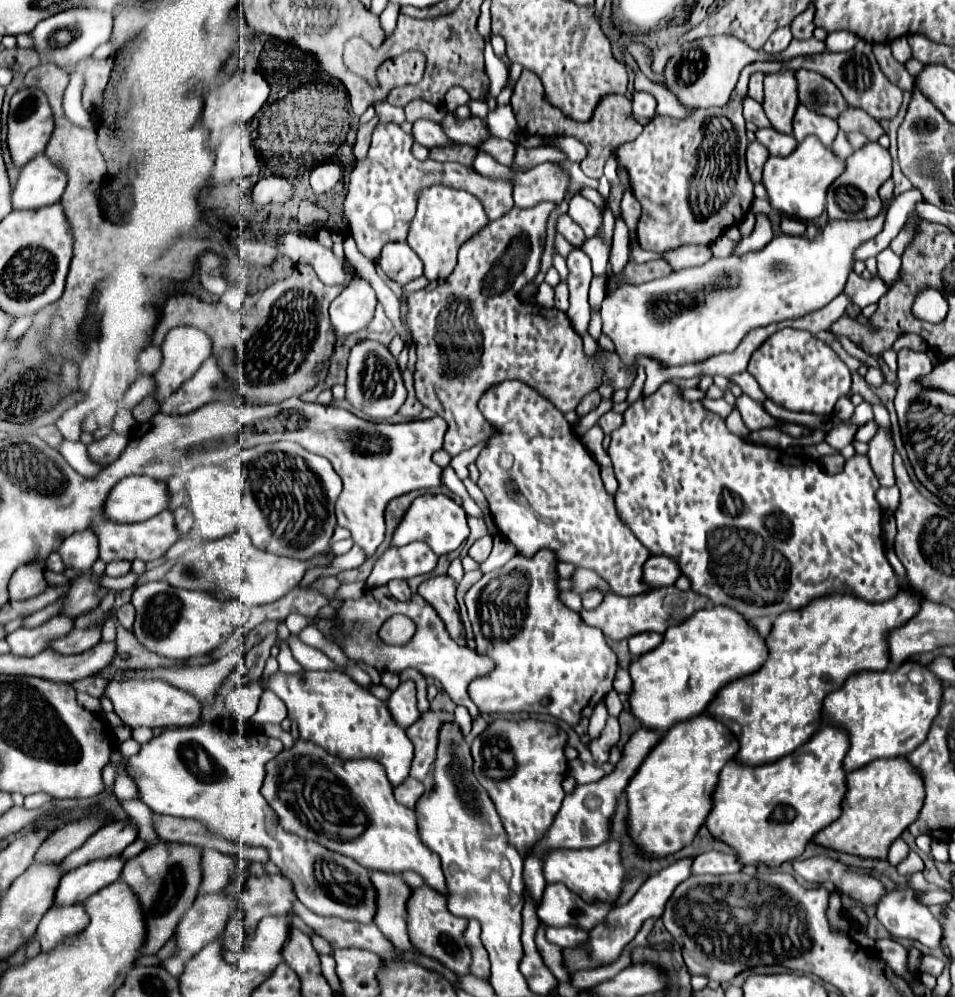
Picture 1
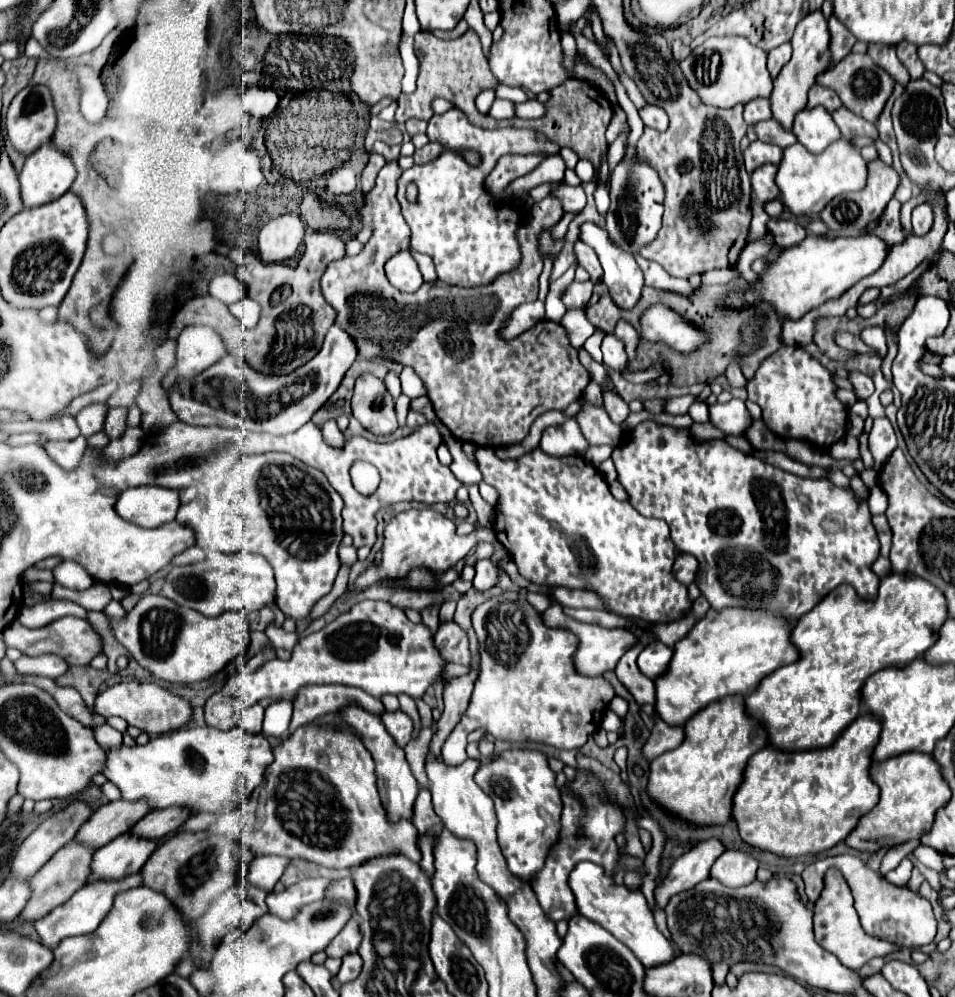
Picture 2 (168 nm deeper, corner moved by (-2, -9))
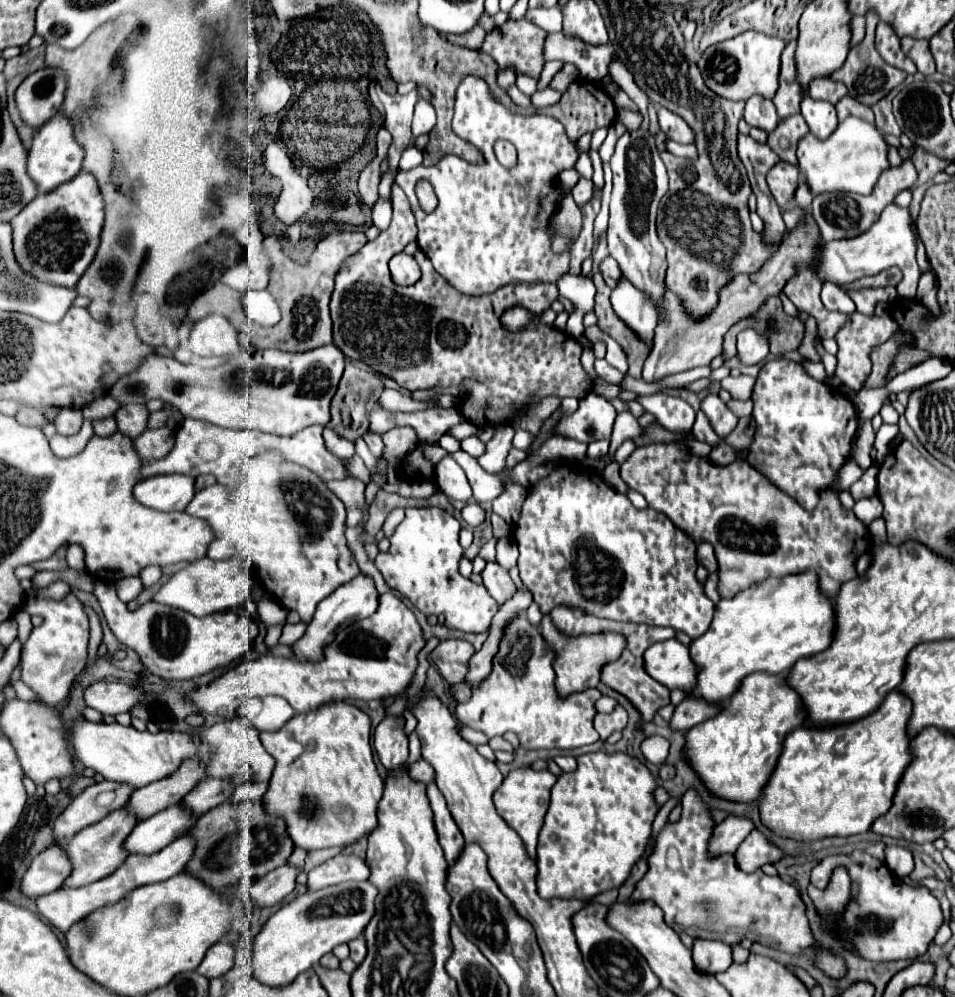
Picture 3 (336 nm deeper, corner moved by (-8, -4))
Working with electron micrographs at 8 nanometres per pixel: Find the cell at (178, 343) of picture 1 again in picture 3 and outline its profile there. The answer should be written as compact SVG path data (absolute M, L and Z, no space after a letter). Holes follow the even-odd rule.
M214 313L194 325L188 347L194 355L200 355L200 357L232 355L240 351L236 335L238 333L234 325L230 325L226 317Z

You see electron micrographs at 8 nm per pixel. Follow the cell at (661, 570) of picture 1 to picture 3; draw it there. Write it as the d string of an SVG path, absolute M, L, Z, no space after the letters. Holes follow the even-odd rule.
M702 541L702 543L698 543L698 559L702 561L702 565L710 571L710 573L714 573L716 569L718 569L718 563L716 563L716 557L714 557L714 549L712 549L712 545L710 543L706 543L706 541Z

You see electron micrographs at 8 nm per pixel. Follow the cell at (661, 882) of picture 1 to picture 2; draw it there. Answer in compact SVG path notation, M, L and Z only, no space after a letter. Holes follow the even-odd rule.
M706 840L694 846L690 852L682 854L662 878L662 882L654 890L654 900L658 908L666 908L668 900L674 894L690 890L708 878L712 864L724 852L724 846L718 840Z

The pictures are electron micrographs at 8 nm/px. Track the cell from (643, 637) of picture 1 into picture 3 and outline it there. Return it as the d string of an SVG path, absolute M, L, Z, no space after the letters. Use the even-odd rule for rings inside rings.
M678 639L654 643L644 653L644 661L646 673L666 685L670 691L680 689L684 693L690 693L696 687L700 667L692 661L688 647Z

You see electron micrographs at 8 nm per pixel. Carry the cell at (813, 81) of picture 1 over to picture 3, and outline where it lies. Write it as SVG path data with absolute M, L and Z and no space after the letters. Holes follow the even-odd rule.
M818 77L808 85L808 95L812 99L822 99L830 103L838 103L846 93L848 93L846 85L832 81L830 77Z

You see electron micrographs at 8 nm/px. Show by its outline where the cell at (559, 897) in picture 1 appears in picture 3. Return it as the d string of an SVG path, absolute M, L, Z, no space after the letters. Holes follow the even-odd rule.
M598 751L598 753L580 755L578 757L578 769L574 773L562 773L558 783L552 787L550 809L546 813L546 821L544 821L544 827L540 831L538 857L536 857L536 863L538 863L538 893L540 893L540 897L544 897L544 899L552 899L552 897L558 897L558 899L588 899L590 897L592 899L598 893L604 893L604 891L610 891L610 889L618 889L630 877L632 867L644 855L646 845L650 841L652 821L654 821L656 813L660 811L660 805L654 801L654 789L656 789L656 779L650 773L650 769L644 763L640 763L636 757L630 757L628 753L622 753L622 751L602 753L602 751Z

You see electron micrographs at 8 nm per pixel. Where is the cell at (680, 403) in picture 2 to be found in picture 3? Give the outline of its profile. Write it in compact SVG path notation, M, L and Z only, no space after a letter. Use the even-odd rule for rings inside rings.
M662 393L636 397L636 401L652 415L656 415L658 423L672 433L688 433L694 425L694 409L680 397L668 397Z

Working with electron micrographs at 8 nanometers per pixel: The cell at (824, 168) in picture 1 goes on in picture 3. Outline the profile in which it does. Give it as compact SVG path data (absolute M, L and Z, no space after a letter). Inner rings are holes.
M848 117L824 141L808 133L798 143L798 169L806 175L814 195L826 191L870 195L878 177L888 167L888 143L884 135L876 129L876 125L870 125L860 117Z

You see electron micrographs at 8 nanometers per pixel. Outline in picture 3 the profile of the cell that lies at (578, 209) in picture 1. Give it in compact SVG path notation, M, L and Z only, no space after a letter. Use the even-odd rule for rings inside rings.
M622 277L618 287L612 291L612 307L620 321L640 337L642 343L652 347L654 329L656 329L656 311L648 303L646 295L642 295L630 281Z

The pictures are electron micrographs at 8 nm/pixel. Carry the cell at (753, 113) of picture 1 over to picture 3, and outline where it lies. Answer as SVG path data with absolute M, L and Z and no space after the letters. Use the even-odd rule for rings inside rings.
M792 115L784 119L770 135L768 135L768 145L770 149L786 163L798 165L796 150L798 141L809 133L809 127L802 115Z

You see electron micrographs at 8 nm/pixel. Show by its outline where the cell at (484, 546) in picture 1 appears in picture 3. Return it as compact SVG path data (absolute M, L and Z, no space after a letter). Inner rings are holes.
M496 561L486 565L486 569L482 571L482 579L484 579L484 587L498 601L498 605L506 603L516 593L516 585L512 583L508 571L500 567Z

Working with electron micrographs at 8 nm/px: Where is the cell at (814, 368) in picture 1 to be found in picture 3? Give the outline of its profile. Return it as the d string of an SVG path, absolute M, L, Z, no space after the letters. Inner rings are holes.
M786 359L768 361L754 385L752 417L756 433L746 461L804 509L814 509L824 491L838 489L838 473L848 463L852 451L856 431L850 431L848 437L846 429L848 423L856 425L858 417L852 401L844 403L840 395L844 395L840 389L826 387L826 383L812 379L798 363Z

